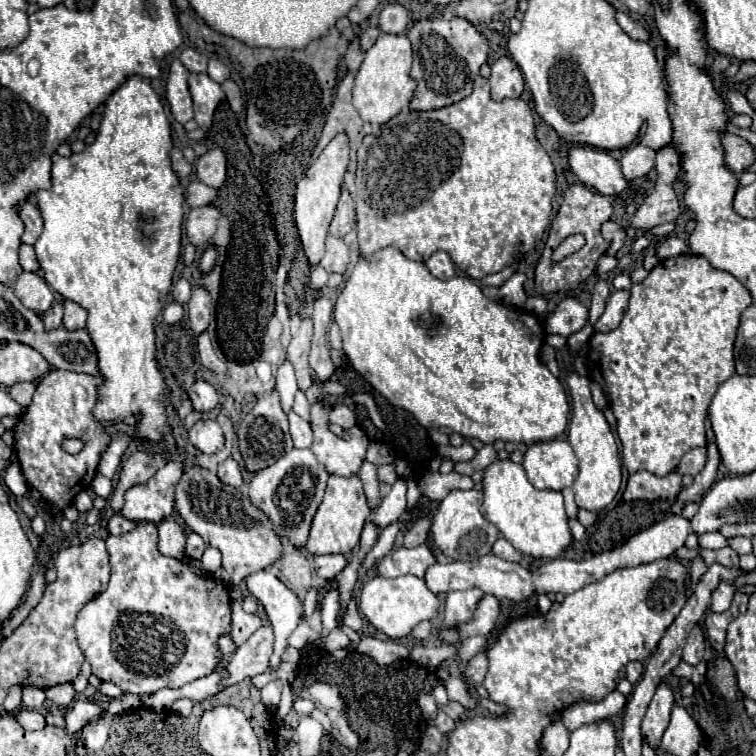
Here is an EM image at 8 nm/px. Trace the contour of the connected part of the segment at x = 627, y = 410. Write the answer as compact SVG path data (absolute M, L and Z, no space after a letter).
M681 254L661 260L649 276L633 284L629 310L623 322L609 334L595 332L589 340L589 378L599 382L617 418L617 434L623 444L623 466L633 474L647 470L655 476L673 472L685 452L705 446L705 418L711 396L723 380L733 376L733 342L741 312L751 304L749 290L729 272L715 270L703 256Z

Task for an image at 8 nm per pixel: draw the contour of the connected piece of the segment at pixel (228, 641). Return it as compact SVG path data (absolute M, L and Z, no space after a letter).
M227 632L227 634L223 634L223 636L219 636L219 640L217 640L217 648L219 648L219 654L221 654L221 662L217 664L217 668L225 668L227 666L227 660L229 660L229 656L235 652L235 642L233 642L233 636L231 636L231 632Z

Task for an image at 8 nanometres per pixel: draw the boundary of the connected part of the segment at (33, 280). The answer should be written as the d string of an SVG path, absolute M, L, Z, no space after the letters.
M21 272L15 286L15 296L31 310L39 310L45 312L47 308L51 308L55 296L53 290L45 284L45 280L41 280L35 272Z

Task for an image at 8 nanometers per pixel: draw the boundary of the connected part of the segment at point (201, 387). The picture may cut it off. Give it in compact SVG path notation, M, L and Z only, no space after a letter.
M197 380L191 388L189 388L189 398L193 402L193 408L197 412L211 412L219 406L219 394L217 390L205 382L205 380Z

